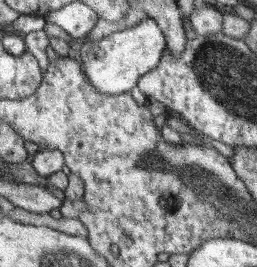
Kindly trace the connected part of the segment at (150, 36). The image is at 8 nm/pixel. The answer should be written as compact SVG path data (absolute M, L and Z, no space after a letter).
M147 17L136 27L128 27L122 31L116 31L101 37L100 39L84 40L80 49L80 61L87 79L96 87L96 91L108 95L120 95L130 92L139 83L139 79L155 70L167 51L167 37L156 19Z

